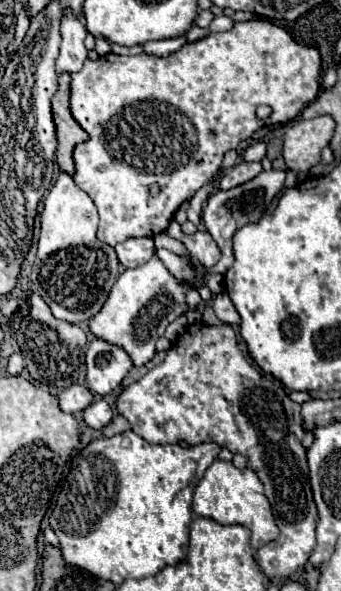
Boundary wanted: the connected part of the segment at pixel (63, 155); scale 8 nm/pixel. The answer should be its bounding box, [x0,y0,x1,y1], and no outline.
[51,73,89,175]

